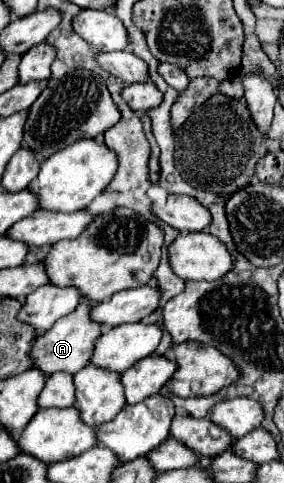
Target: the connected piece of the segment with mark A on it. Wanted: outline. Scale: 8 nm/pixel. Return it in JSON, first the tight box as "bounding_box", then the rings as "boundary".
{"bounding_box":[28,305,100,377],"boundary":[[[78,305],[68,317],[62,317],[60,321],[56,321],[56,325],[38,335],[28,357],[32,361],[34,369],[40,369],[46,377],[58,373],[58,371],[66,371],[66,373],[76,373],[82,367],[88,365],[88,357],[92,353],[92,341],[96,341],[96,337],[100,337],[100,327],[92,325],[92,321],[88,321],[88,309],[92,309],[90,305]]]}

